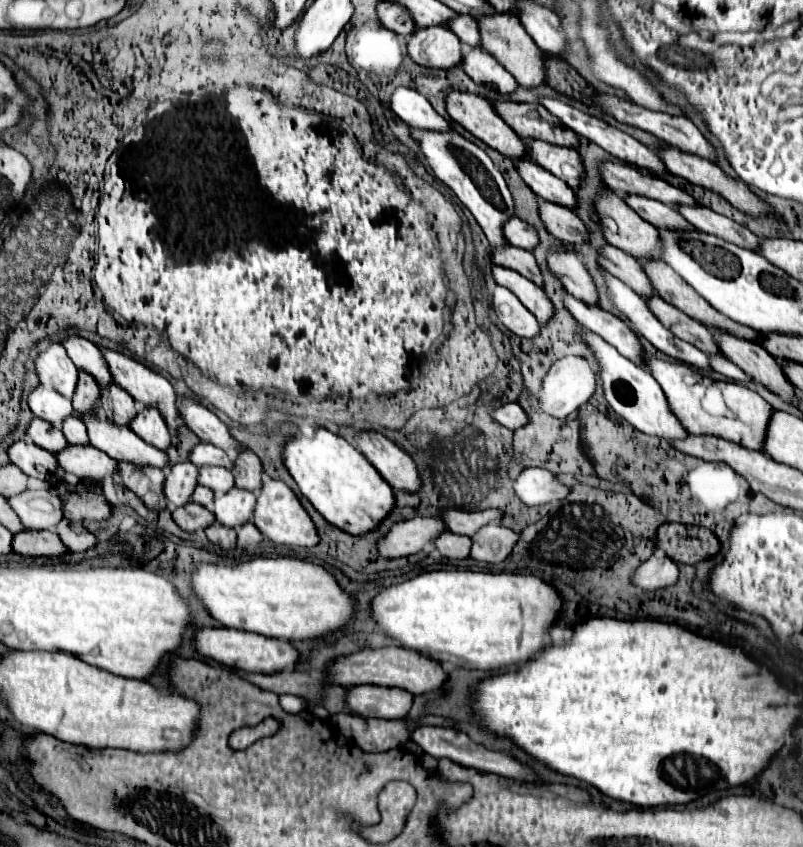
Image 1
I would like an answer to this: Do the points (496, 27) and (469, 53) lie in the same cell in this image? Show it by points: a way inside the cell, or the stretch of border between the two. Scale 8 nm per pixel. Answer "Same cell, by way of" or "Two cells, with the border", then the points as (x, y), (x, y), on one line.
Two cells, with the border (480, 46), (485, 51), (491, 53), (491, 55), (494, 55), (495, 59), (499, 60), (499, 63), (515, 77), (518, 86)

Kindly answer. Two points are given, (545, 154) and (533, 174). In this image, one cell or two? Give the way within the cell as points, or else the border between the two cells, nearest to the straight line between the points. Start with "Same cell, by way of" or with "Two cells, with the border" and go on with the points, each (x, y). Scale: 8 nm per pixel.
Two cells, with the border (526, 158), (531, 159), (531, 161), (534, 161), (537, 165), (540, 165), (543, 169), (546, 169), (549, 173), (552, 173), (574, 189)

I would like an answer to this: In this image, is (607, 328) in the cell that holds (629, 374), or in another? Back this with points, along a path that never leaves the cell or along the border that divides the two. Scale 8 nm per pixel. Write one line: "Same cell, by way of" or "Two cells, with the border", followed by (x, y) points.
Two cells, with the border (580, 324), (589, 329), (589, 331), (606, 339), (607, 343), (615, 347), (619, 353), (627, 356), (627, 359), (630, 359), (633, 363), (638, 364)

